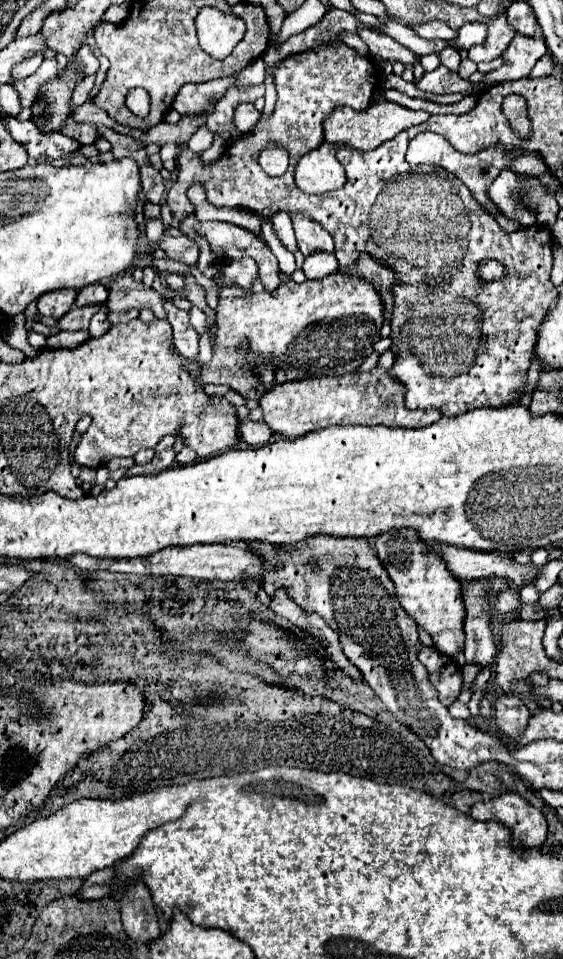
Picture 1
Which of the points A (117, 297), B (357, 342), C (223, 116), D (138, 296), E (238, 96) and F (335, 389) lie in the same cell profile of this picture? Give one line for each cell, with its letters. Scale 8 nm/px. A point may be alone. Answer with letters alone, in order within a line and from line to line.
A D
B
C E
F

